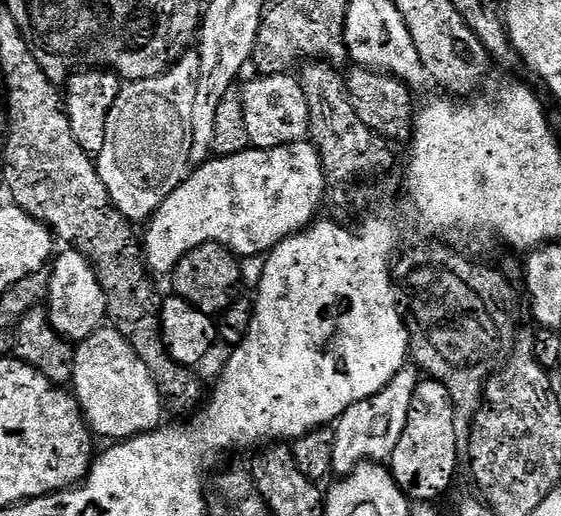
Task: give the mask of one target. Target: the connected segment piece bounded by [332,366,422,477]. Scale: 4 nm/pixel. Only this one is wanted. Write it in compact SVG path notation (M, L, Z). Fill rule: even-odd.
M405 366L386 387L378 390L378 394L374 394L370 399L350 406L350 410L346 410L341 414L340 419L335 421L334 424L332 471L337 477L348 475L359 464L365 462L384 462L391 457L394 446L398 446L398 442L402 438L402 430L406 430L406 418L410 414L410 402L414 398L414 390L421 379L421 373L415 367Z

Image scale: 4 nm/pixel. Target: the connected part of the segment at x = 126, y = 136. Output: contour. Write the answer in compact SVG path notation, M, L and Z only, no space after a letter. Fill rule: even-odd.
M189 50L172 65L168 71L160 76L155 76L149 80L137 80L128 82L123 85L118 94L118 98L114 102L114 106L110 108L110 118L106 118L106 146L102 146L102 150L95 157L96 169L102 178L102 182L106 186L106 190L112 199L112 205L120 211L126 219L133 222L147 221L162 206L162 202L166 202L166 198L170 193L188 177L192 159L190 158L190 146L194 142L194 130L192 123L194 122L194 90L198 90L198 74L200 73L200 54L199 51Z

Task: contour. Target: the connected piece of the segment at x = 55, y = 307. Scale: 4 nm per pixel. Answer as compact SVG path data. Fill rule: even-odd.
M64 251L68 252L62 253L61 256L59 253L50 268L46 311L48 320L59 336L69 342L79 342L105 323L108 307L102 286L96 277L96 269L80 252Z

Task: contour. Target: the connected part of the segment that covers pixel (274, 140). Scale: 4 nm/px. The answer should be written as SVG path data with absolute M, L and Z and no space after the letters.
M264 74L242 88L246 130L253 148L277 148L299 144L309 135L308 103L299 79L292 74Z

